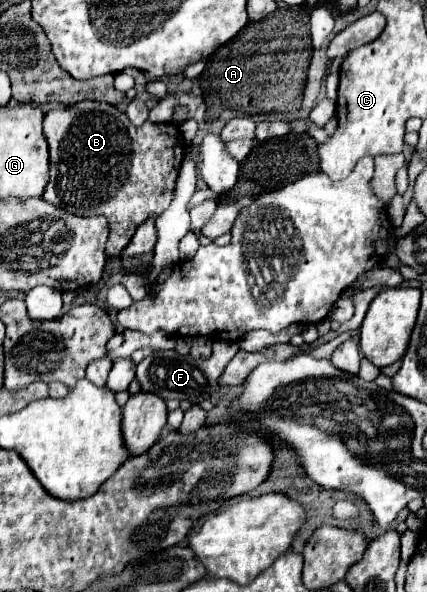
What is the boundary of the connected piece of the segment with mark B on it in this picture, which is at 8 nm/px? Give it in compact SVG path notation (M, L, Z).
M82 101L66 109L52 109L44 117L44 137L50 147L50 181L44 189L44 199L74 215L104 215L110 223L106 255L120 255L130 243L136 227L146 219L158 217L172 201L176 177L182 165L186 141L174 123L146 121L134 127L124 111L108 103Z

